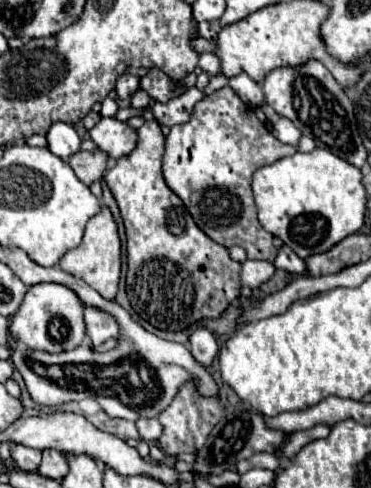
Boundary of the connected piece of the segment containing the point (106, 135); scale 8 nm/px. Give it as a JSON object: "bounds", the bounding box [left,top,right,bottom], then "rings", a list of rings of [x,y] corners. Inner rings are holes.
{"bounds":[89,117,137,161],"rings":[[[101,117],[101,121],[89,131],[89,135],[97,149],[107,153],[113,161],[129,155],[137,143],[137,133],[123,121],[117,121],[113,117]]]}

